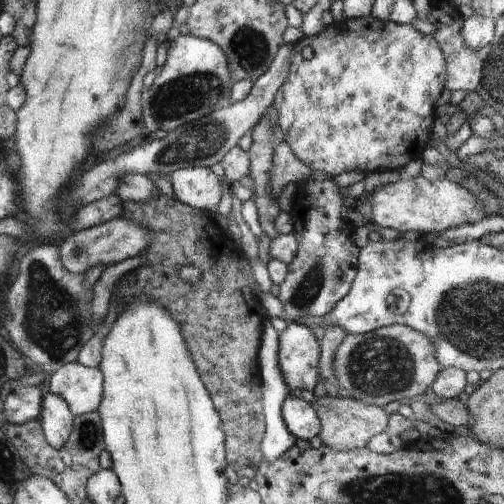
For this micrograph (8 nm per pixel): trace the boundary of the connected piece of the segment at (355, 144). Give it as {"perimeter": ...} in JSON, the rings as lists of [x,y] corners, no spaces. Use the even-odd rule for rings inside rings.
{"perimeter":[[[368,15],[367,17],[343,19],[336,21],[324,28],[320,34],[313,37],[304,36],[298,39],[294,45],[295,50],[293,59],[290,62],[288,78],[280,87],[277,95],[274,97],[273,106],[278,111],[278,124],[280,130],[284,133],[282,140],[288,143],[292,152],[313,171],[324,171],[330,178],[335,177],[341,172],[366,172],[381,170],[400,171],[409,162],[422,158],[423,150],[431,144],[433,138],[432,128],[435,117],[435,104],[445,88],[447,81],[446,59],[444,58],[440,45],[431,35],[425,35],[414,29],[412,25],[401,25],[388,19],[386,22]],[[310,46],[314,56],[310,59],[302,57],[302,49]]]}

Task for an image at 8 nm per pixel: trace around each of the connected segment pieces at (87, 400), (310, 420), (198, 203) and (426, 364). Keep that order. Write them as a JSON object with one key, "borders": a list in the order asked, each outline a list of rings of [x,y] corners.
{"borders":[[[[78,361],[66,363],[48,376],[44,388],[61,396],[73,415],[97,411],[104,397],[105,377],[98,368],[86,367]]],[[[288,395],[282,401],[281,415],[286,428],[296,439],[309,441],[321,431],[321,422],[313,404],[302,398]]],[[[186,167],[185,169],[175,170],[171,175],[171,186],[173,193],[179,201],[205,212],[216,213],[218,202],[222,194],[220,183],[223,178],[217,176],[210,167]]],[[[390,325],[359,335],[347,334],[334,357],[333,369],[340,383],[357,401],[382,407],[393,400],[414,398],[426,392],[442,366],[427,334],[406,325]]]]}

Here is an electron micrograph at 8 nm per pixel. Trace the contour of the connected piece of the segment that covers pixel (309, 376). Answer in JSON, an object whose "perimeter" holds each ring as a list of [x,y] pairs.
{"perimeter":[[[288,322],[287,328],[279,333],[278,364],[282,378],[289,390],[312,390],[320,380],[319,358],[321,346],[319,340],[306,325]]]}

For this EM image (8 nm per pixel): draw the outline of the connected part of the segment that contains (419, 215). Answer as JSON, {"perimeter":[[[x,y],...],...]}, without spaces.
{"perimeter":[[[420,175],[411,181],[399,180],[373,192],[372,224],[376,228],[388,227],[401,233],[417,230],[424,238],[430,238],[449,228],[474,224],[486,217],[483,204],[464,186],[448,179],[429,181]]]}

